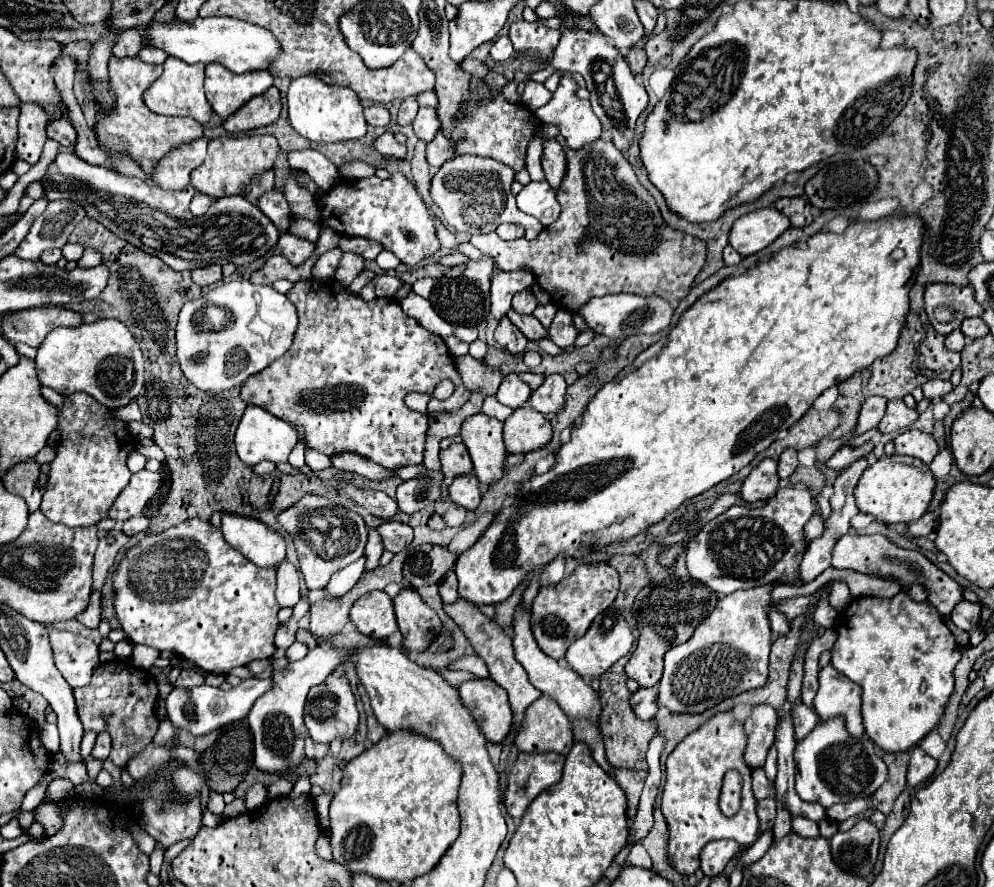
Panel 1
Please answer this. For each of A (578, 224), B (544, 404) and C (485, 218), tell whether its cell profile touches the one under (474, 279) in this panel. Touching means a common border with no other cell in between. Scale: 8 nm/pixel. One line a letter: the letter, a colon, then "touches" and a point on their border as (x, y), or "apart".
A: touches (491, 257)
B: apart
C: apart

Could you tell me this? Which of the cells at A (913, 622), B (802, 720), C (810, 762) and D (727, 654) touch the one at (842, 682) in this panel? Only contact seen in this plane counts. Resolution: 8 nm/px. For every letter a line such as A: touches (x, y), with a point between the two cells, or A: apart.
A: touches (859, 687)
B: touches (816, 713)
C: touches (844, 726)
D: apart

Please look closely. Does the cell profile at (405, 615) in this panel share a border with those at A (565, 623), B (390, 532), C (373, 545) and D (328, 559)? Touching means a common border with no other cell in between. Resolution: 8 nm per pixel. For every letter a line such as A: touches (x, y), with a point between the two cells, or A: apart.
A: apart
B: apart
C: apart
D: apart

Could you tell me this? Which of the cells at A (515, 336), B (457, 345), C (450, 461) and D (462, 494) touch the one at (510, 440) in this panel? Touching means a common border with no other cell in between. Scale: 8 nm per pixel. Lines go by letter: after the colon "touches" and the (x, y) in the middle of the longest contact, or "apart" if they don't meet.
A: apart
B: apart
C: apart
D: apart

